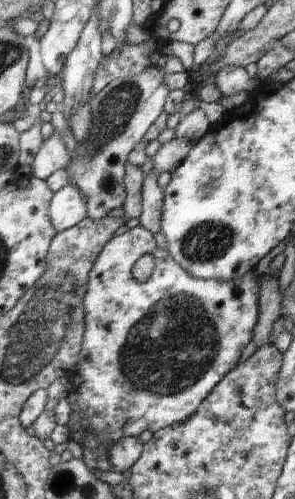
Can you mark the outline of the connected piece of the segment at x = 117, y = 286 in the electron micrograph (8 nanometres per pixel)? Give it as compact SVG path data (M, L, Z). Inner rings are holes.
M131 224L131 228L123 236L115 236L111 240L111 244L107 244L107 248L103 250L103 254L99 256L99 260L95 264L95 270L91 272L89 292L87 292L87 300L85 300L85 304L87 304L87 336L85 336L85 342L83 342L83 352L79 356L79 364L75 364L75 368L69 374L69 382L71 382L73 388L69 390L69 396L67 396L67 402L71 406L71 414L77 412L77 414L83 416L83 432L87 432L87 434L85 434L85 442L81 444L81 448L83 448L83 462L87 462L89 468L97 470L95 454L99 450L99 444L97 444L99 436L103 436L103 434L107 436L103 448L109 454L111 448L119 440L123 440L123 438L137 438L145 430L155 434L155 432L165 430L165 428L169 428L173 424L183 424L183 422L191 420L191 416L203 406L203 402L213 394L213 390L223 382L223 378L229 376L239 366L239 360L241 360L245 348L251 344L251 340L255 340L255 328L257 328L257 324L261 320L261 280L259 280L259 272L261 270L253 270L253 272L249 272L247 276L243 276L241 280L235 280L235 282L199 280L191 272L181 268L181 264L171 256L169 250L161 250L157 246L157 242L155 242L153 232L147 230L141 224ZM143 254L153 254L153 258L155 258L155 270L153 270L151 278L145 284L139 284L133 278L131 270L133 270L135 262Z

